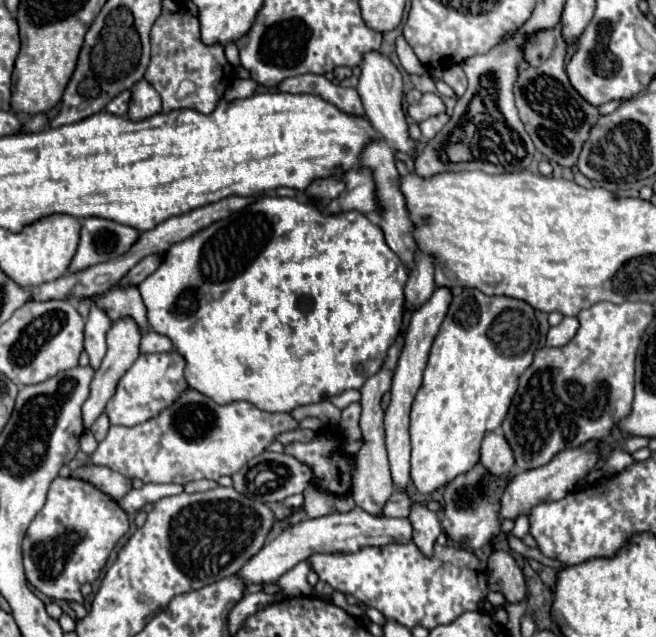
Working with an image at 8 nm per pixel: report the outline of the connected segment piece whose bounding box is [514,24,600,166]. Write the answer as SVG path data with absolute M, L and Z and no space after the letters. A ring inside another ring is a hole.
M558 24L554 28L540 30L540 32L534 32L532 36L526 36L526 40L524 40L524 44L520 48L522 48L522 58L528 62L526 72L520 72L518 78L516 78L516 84L514 84L514 100L516 100L520 120L522 120L524 128L526 128L526 132L530 134L530 138L534 140L536 150L540 150L550 162L558 162L560 166L574 166L578 156L580 156L582 144L586 142L588 132L598 122L600 114L598 114L598 108L588 104L572 88L572 84L570 84L570 80L566 76L564 56L566 56L568 42L562 38L562 24Z

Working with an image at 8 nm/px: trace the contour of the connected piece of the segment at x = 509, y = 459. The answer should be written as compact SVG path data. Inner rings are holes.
M500 430L488 432L482 440L482 456L480 462L488 468L488 472L496 476L506 476L514 470L514 456L506 436Z

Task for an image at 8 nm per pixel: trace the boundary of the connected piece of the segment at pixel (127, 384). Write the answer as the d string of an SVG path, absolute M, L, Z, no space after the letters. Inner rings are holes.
M178 352L164 354L140 354L138 360L130 366L130 370L120 378L116 394L106 406L106 416L110 424L120 426L136 426L152 416L158 416L164 408L174 404L182 390L188 388L184 378L184 358Z

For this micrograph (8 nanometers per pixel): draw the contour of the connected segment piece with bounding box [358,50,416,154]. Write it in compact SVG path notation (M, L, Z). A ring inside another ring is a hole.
M378 50L366 52L362 56L360 70L362 72L360 72L360 82L358 82L358 94L362 98L364 112L370 118L372 126L384 136L384 140L390 140L394 150L414 154L416 142L408 136L408 124L406 124L404 110L402 110L402 74L400 74L400 70L390 62L390 58L386 58Z

